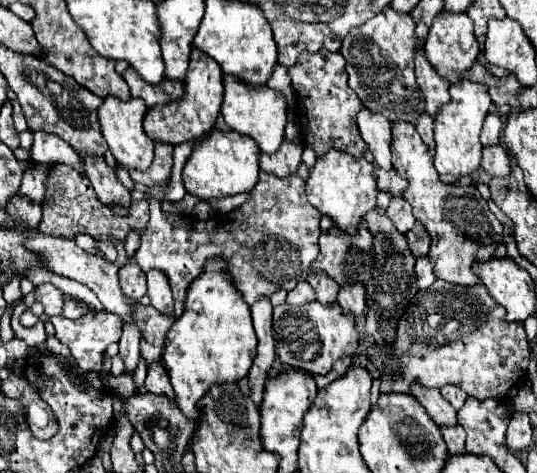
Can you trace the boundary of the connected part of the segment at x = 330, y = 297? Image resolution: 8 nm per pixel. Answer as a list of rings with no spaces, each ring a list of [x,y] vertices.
[[[309,274],[307,282],[313,286],[315,294],[317,294],[317,302],[321,302],[323,306],[331,306],[337,302],[337,292],[339,286],[335,286],[335,282],[331,282],[331,278],[327,278],[325,274]]]

